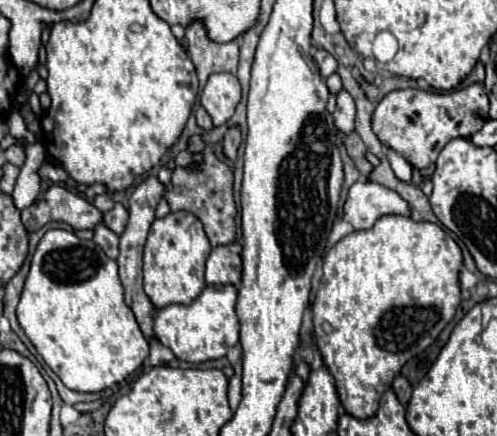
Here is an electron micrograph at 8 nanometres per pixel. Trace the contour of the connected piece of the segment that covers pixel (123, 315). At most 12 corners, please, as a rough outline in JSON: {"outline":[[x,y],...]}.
{"outline":[[66,229],[38,243],[16,313],[72,391],[150,345],[116,261]]}

